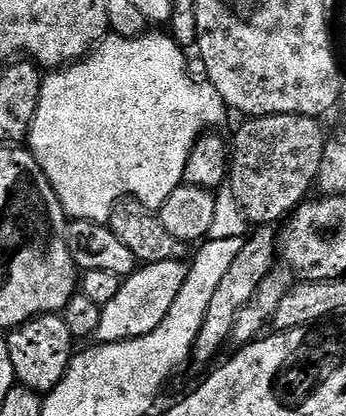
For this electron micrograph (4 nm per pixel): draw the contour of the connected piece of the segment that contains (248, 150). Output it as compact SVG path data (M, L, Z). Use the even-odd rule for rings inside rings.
M267 114L263 118L248 117L247 122L235 134L235 142L230 143L231 172L229 187L239 210L255 222L256 227L279 224L288 216L294 214L297 207L303 205L307 194L318 183L319 169L323 159L323 134L322 121L319 118L310 118L304 114Z

